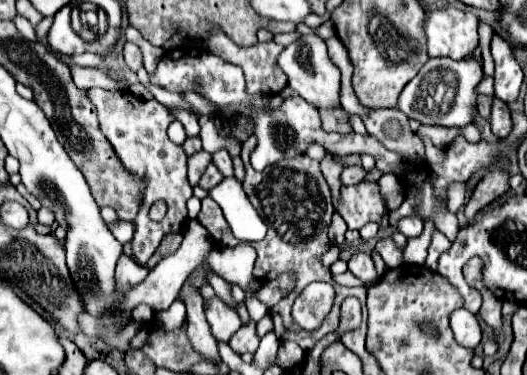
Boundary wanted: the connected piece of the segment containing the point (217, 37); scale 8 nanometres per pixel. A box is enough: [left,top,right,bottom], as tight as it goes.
[207,30,287,94]

